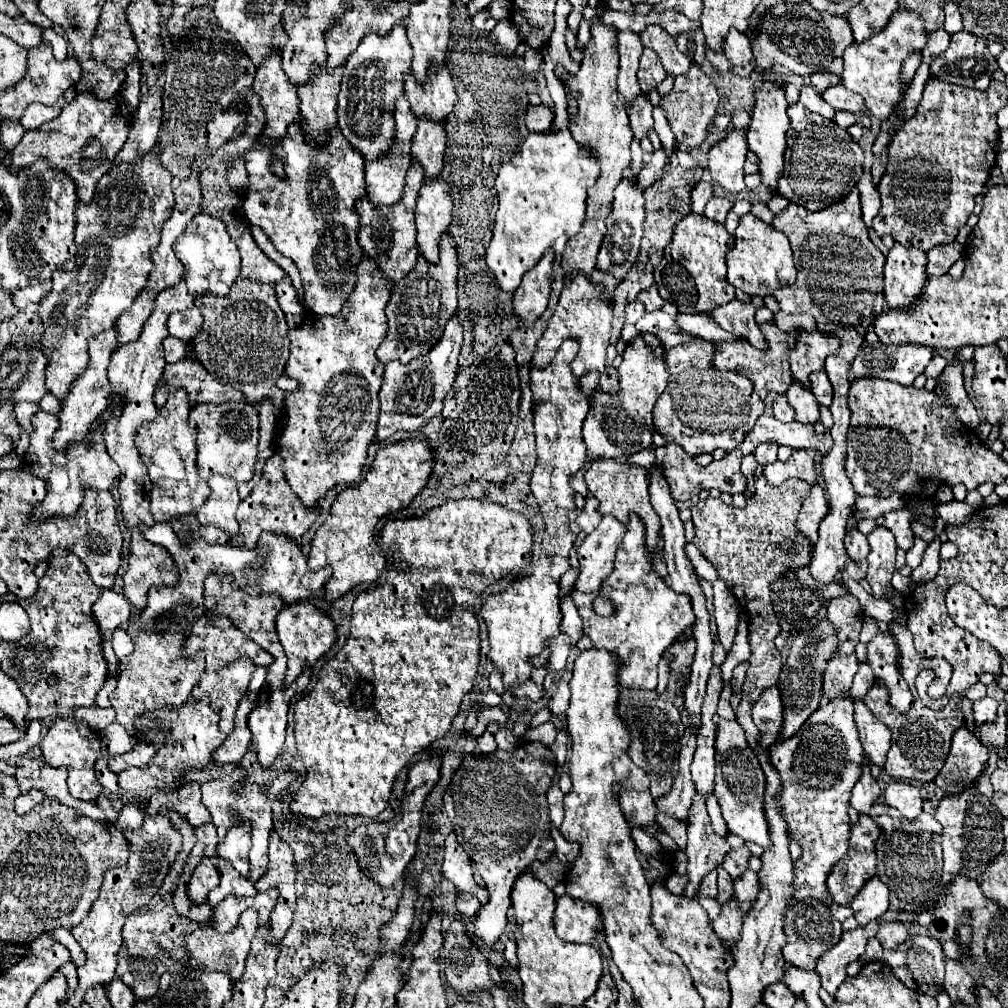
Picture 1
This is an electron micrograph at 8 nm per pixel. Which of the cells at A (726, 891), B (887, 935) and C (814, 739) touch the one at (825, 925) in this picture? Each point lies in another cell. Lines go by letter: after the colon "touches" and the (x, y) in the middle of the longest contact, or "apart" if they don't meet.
A: apart
B: apart
C: touches (825, 904)

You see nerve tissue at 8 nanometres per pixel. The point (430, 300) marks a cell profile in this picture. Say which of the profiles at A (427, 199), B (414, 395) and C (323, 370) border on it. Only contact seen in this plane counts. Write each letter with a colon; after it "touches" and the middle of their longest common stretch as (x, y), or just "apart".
A: touches (439, 251)
B: touches (425, 353)
C: touches (386, 330)

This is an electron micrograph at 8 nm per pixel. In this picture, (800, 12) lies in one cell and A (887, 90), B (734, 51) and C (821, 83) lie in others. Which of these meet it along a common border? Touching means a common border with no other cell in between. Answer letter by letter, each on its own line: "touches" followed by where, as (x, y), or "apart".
A: touches (842, 57)
B: touches (750, 44)
C: touches (825, 71)

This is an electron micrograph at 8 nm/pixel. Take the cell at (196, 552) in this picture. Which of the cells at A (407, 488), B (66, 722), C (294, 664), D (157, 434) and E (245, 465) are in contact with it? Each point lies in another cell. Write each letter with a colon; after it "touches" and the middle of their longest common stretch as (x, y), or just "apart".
A: touches (318, 569)
B: apart
C: touches (297, 601)
D: touches (163, 522)
E: apart

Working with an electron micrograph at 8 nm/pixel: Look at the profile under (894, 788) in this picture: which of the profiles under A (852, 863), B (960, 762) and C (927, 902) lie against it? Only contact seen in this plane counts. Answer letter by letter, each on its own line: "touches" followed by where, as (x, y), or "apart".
A: apart
B: apart
C: touches (899, 811)

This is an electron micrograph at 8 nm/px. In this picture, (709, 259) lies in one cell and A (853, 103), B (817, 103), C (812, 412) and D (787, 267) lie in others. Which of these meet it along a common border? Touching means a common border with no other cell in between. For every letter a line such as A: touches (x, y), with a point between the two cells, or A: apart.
A: apart
B: apart
C: apart
D: touches (726, 265)

